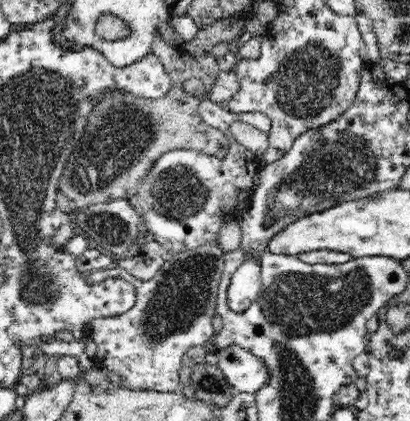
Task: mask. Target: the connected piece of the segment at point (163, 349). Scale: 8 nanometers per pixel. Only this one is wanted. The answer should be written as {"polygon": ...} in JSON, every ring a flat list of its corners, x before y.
{"polygon":[[216,236,194,251,170,254,152,279,142,281,130,277,126,269,113,265,88,273,90,285,102,283,107,278,120,278,130,282,137,295,134,307,125,314,90,322,86,338,96,344,99,367,120,375,122,386,128,389,179,392,182,357,189,348,204,346,214,336,212,316,217,315,217,294,225,257]]}

